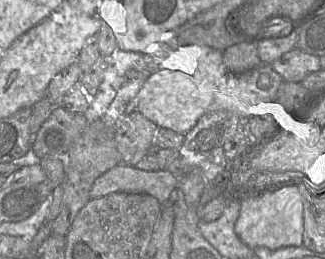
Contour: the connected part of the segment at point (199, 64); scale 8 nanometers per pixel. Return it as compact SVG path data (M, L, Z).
M193 53L178 59L172 67L158 69L145 80L138 96L138 107L147 119L159 128L186 134L207 111L216 88L230 74L221 58L214 53Z

